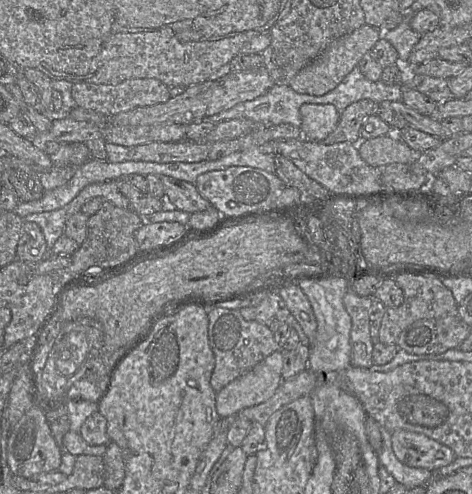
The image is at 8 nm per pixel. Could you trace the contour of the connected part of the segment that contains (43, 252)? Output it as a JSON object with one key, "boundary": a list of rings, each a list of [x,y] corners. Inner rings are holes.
{"boundary":[[[24,222],[16,249],[16,259],[26,264],[37,264],[47,257],[47,247],[40,227]]]}

